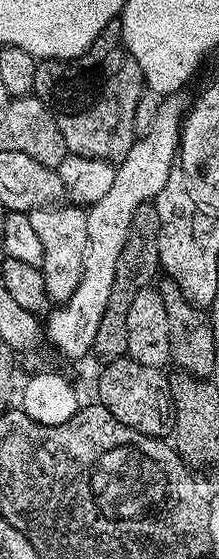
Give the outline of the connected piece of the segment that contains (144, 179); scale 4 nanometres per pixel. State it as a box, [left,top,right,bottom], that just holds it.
[45,94,185,358]

